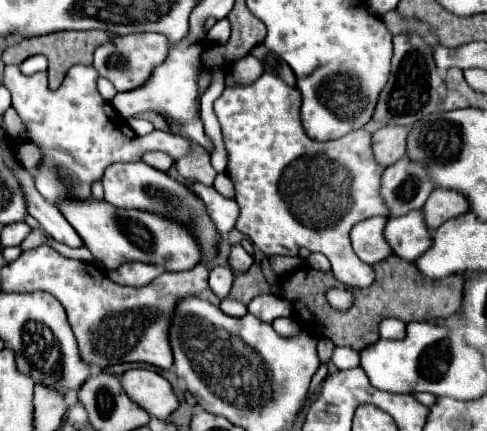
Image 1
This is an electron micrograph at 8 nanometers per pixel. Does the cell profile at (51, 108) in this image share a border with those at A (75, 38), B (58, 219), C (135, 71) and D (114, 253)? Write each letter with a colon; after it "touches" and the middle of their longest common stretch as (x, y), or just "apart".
A: touches (66, 75)
B: touches (39, 191)
C: touches (97, 70)
D: touches (74, 197)

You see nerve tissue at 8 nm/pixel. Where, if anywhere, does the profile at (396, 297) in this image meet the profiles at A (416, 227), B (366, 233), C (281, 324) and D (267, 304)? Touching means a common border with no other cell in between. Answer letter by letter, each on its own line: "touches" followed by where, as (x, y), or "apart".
A: touches (403, 258)
B: touches (383, 259)
C: touches (297, 322)
D: touches (274, 295)

